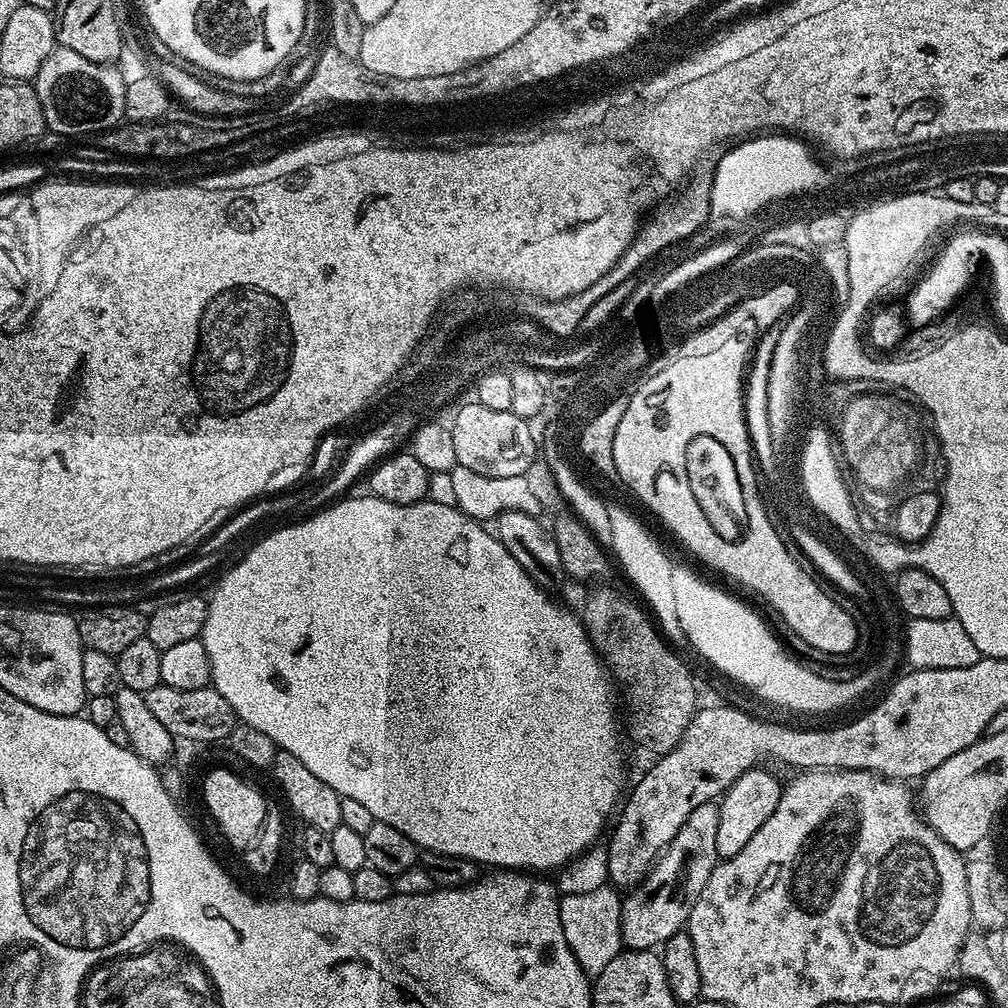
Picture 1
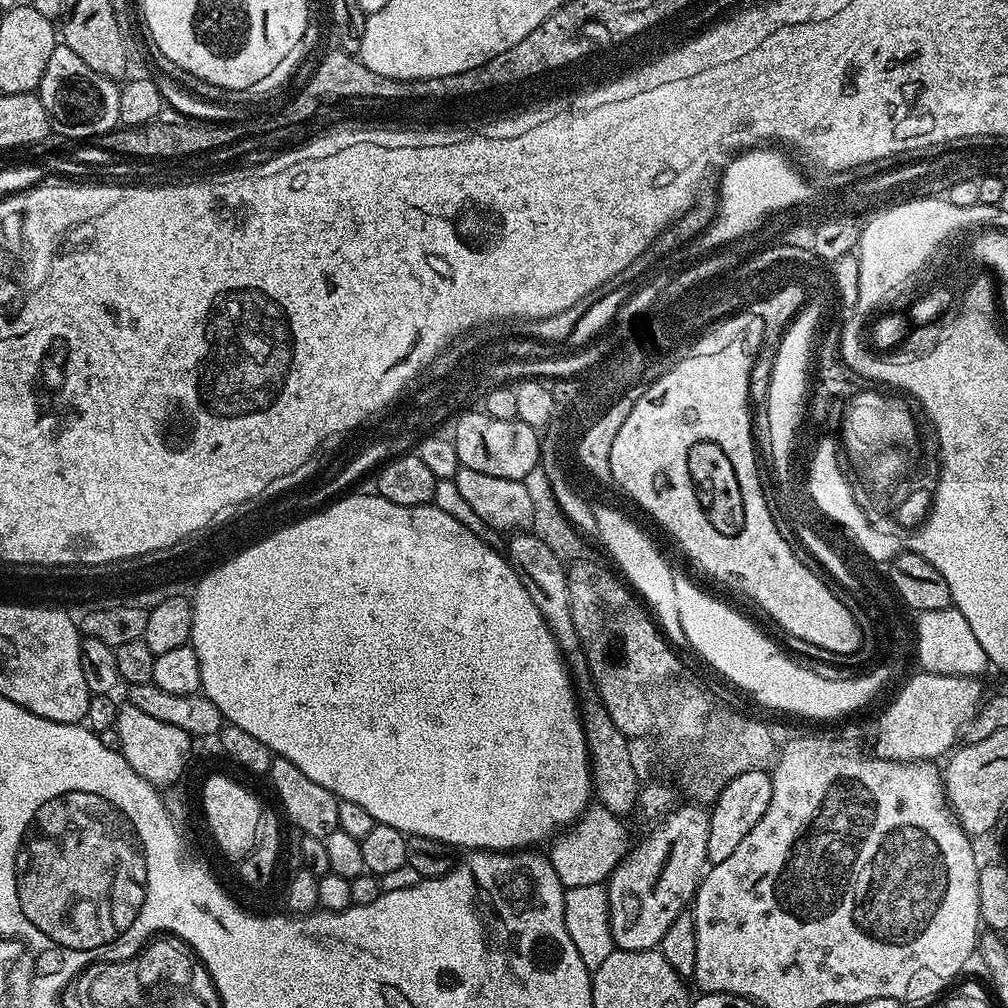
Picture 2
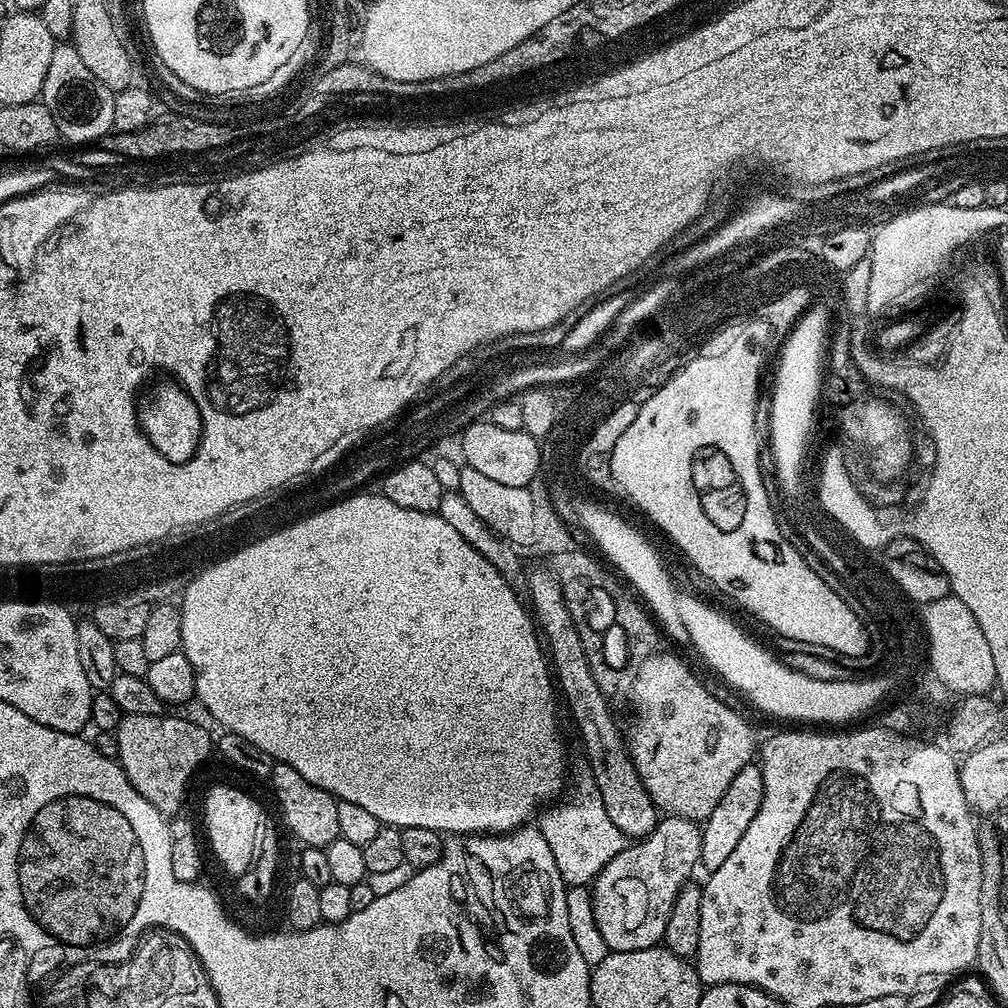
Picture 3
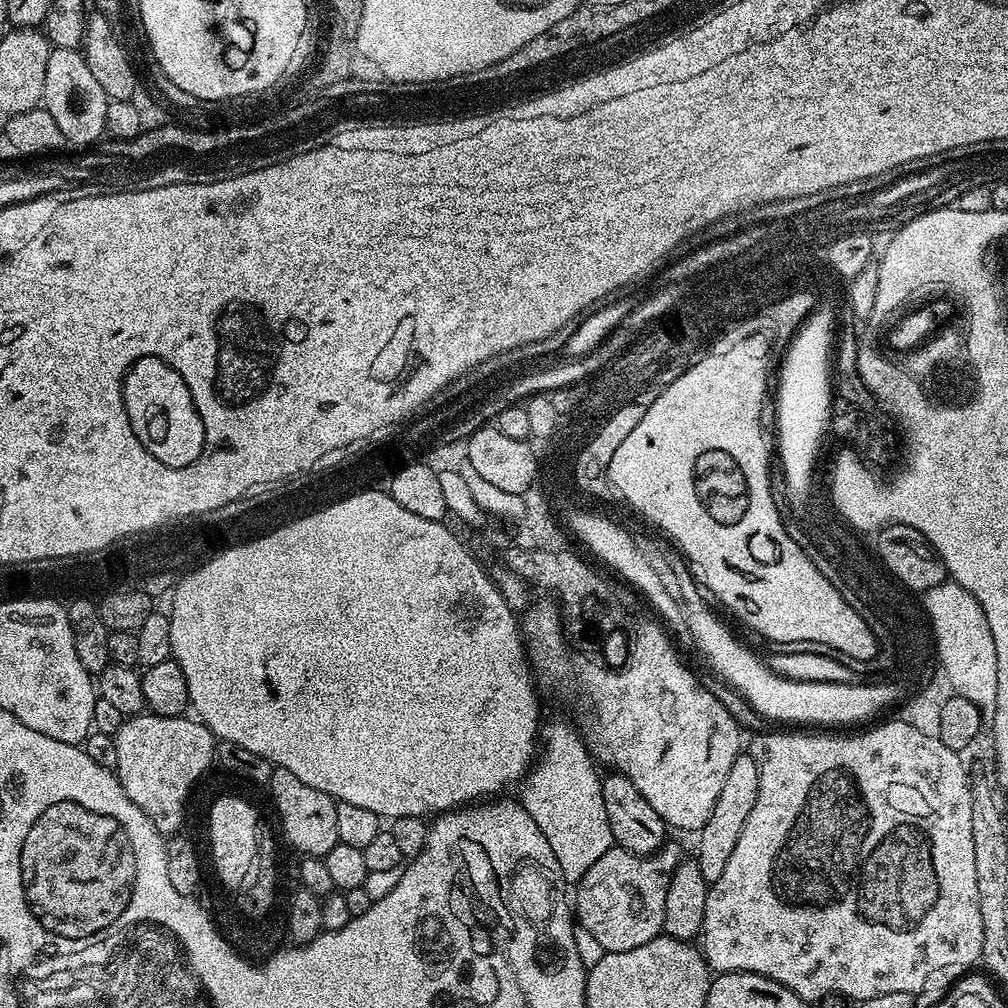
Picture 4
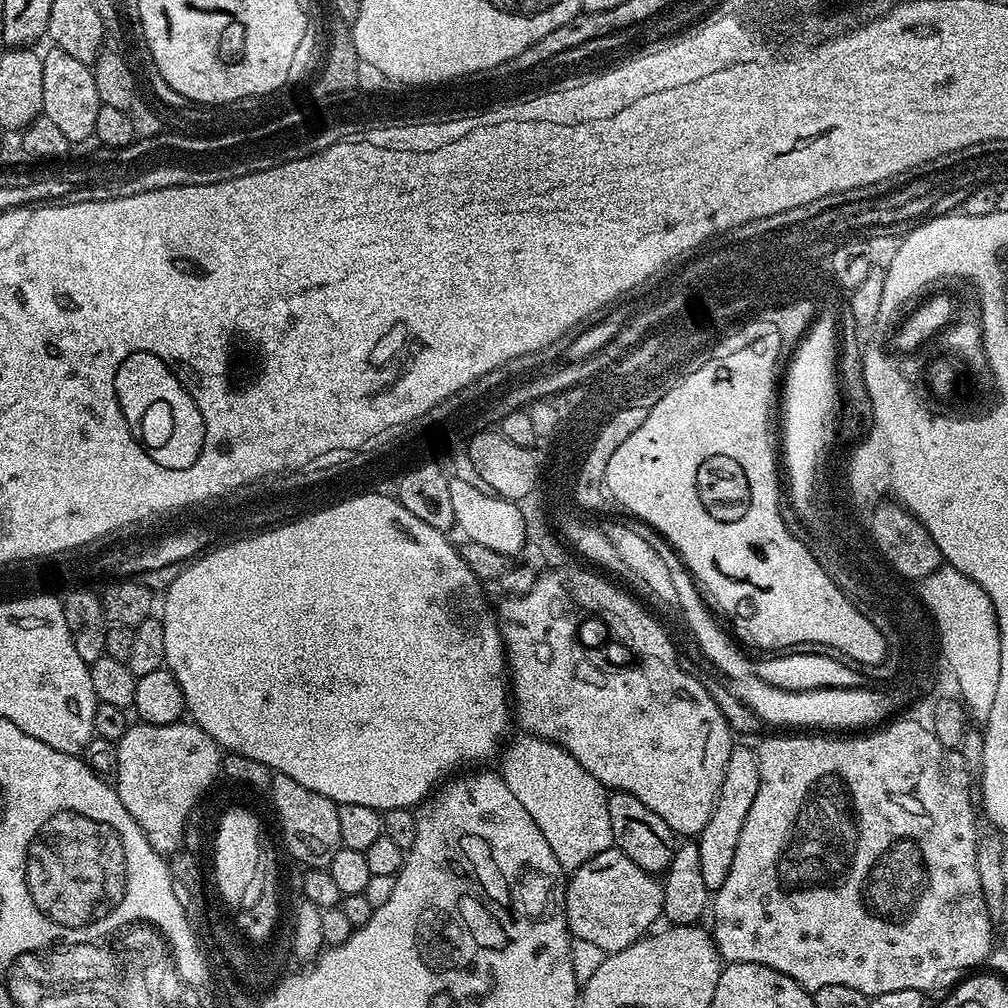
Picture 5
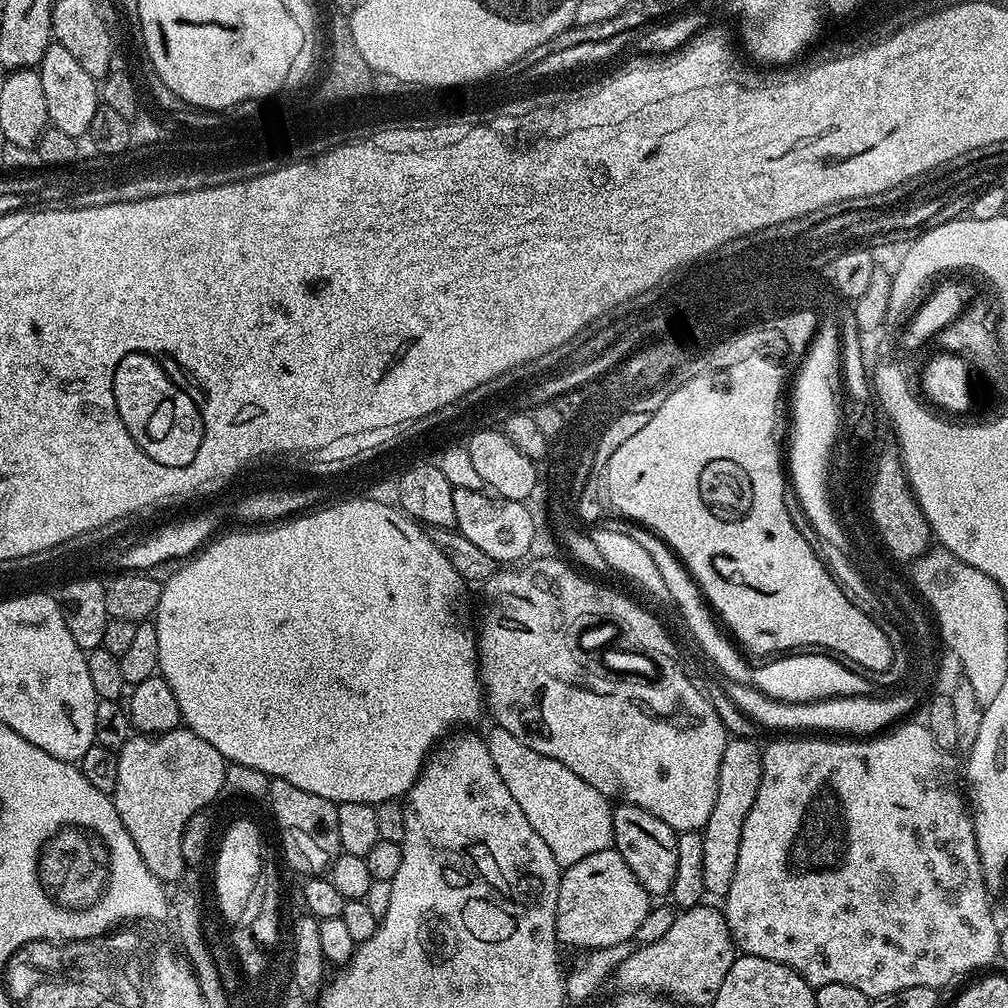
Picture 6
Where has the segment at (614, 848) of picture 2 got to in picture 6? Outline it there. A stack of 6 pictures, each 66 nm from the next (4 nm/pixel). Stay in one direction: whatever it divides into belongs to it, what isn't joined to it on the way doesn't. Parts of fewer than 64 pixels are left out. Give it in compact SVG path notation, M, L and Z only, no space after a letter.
M554 758L538 760L538 784L526 786L526 782L506 782L506 790L514 797L514 802L522 806L530 826L538 830L542 842L550 846L550 854L562 866L581 862L590 854L606 851L612 843L613 805L607 796L603 796L590 782L582 782L570 766L562 766Z

